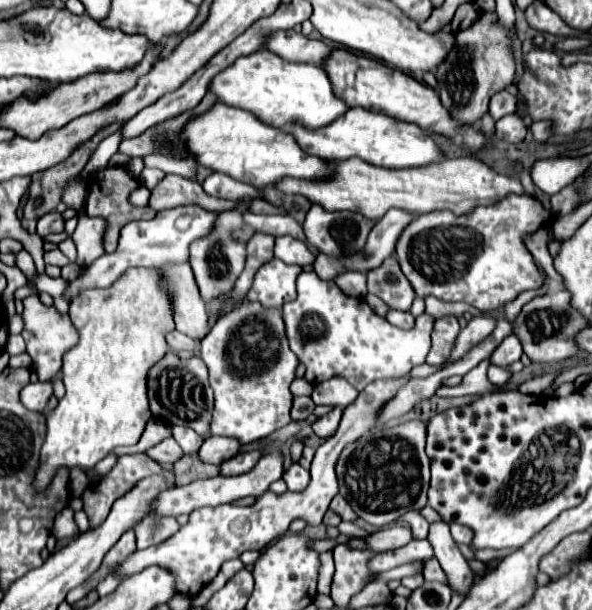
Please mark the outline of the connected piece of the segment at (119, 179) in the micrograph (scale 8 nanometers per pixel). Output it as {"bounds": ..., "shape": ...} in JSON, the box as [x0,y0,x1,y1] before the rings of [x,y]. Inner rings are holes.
{"bounds":[85,167,155,251],"shape":[[[113,167],[113,169],[103,169],[99,173],[93,173],[87,177],[89,183],[89,197],[87,197],[87,205],[85,205],[85,213],[89,207],[89,217],[105,217],[109,221],[107,233],[105,233],[105,251],[113,251],[117,247],[117,239],[119,239],[119,229],[133,221],[133,219],[151,219],[155,215],[155,211],[151,207],[133,207],[129,203],[129,191],[135,189],[139,183],[129,177],[127,169],[123,167]],[[101,181],[101,183],[99,183]]]}

